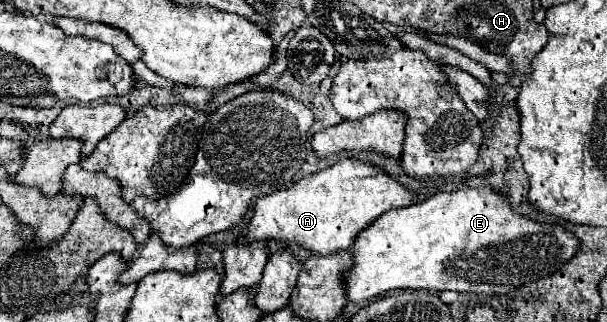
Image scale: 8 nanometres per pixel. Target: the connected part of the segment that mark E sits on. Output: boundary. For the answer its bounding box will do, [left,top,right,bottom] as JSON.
[342,186,578,304]

